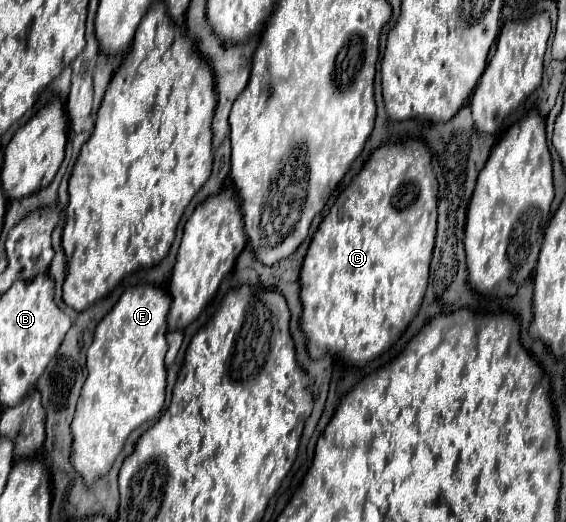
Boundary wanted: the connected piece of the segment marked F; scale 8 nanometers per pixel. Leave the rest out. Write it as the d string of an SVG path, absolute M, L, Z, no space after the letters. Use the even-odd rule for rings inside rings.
M135 285L127 287L115 307L99 321L95 339L87 349L87 381L83 383L81 397L77 403L75 419L71 423L73 433L73 449L71 449L71 463L75 471L83 477L85 485L91 487L101 477L109 473L117 455L121 453L129 433L137 429L141 423L153 419L165 401L165 365L163 357L167 353L167 311L171 305L171 297L153 287L153 285Z

